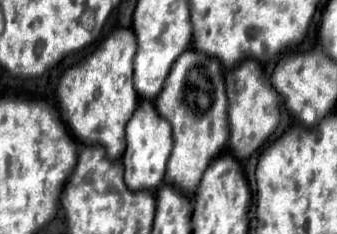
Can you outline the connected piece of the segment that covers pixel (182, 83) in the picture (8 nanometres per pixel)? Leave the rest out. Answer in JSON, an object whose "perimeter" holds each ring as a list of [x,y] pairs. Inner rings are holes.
{"perimeter":[[[187,48],[187,52],[175,60],[175,68],[171,68],[171,76],[167,76],[163,92],[155,100],[155,108],[159,116],[169,122],[173,132],[173,150],[167,162],[165,182],[191,194],[199,186],[209,160],[227,148],[229,122],[223,66],[215,58]]]}

